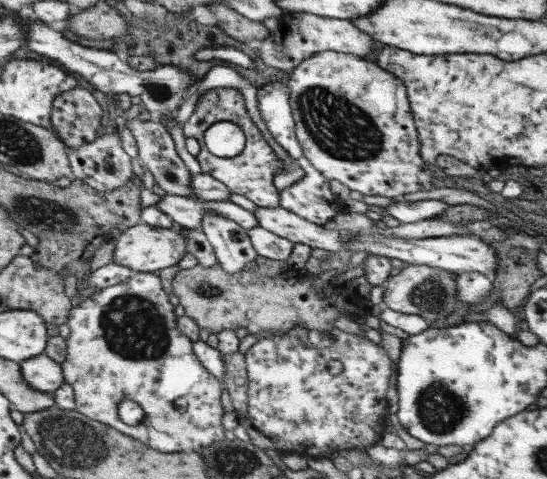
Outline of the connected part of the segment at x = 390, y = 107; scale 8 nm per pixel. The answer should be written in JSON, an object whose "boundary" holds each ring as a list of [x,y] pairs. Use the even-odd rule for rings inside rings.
{"boundary":[[[339,51],[315,53],[287,73],[290,107],[296,137],[308,161],[325,178],[337,179],[363,195],[382,195],[393,200],[405,193],[432,189],[432,172],[422,159],[418,132],[404,82],[364,58]]]}

